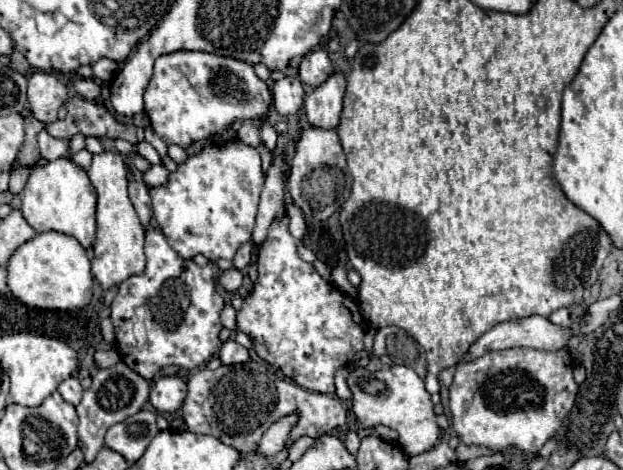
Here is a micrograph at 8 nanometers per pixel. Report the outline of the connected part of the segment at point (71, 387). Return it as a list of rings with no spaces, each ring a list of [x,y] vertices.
[[[69,377],[67,381],[63,381],[57,391],[59,391],[59,393],[63,395],[63,399],[69,401],[71,405],[79,405],[79,401],[81,401],[81,397],[83,397],[83,387],[81,387],[79,379],[75,379],[75,377]]]

